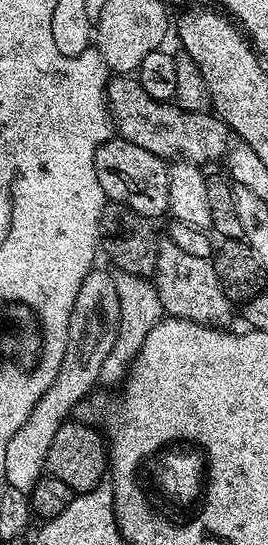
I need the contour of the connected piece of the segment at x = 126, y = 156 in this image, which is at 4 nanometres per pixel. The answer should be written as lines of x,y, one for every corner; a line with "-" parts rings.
112,137
97,149
95,168
97,181
101,181
101,189
110,202
125,205
152,221
158,220
158,215
168,214
168,164
159,156
149,153
149,149
141,149
141,145
133,145
124,139

